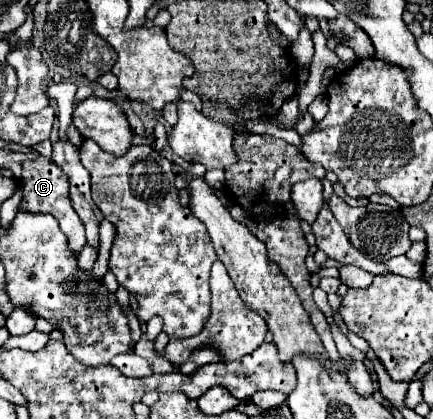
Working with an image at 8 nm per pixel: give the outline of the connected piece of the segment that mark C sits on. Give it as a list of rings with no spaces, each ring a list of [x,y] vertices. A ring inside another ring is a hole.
[[[38,156],[34,160],[24,160],[22,176],[20,176],[20,188],[22,188],[22,200],[20,200],[18,210],[20,212],[32,212],[32,214],[38,214],[38,212],[52,214],[58,220],[60,230],[66,234],[68,248],[72,250],[72,254],[80,254],[84,244],[86,244],[84,224],[80,224],[80,218],[76,216],[76,210],[72,208],[72,202],[68,196],[70,182],[68,182],[68,176],[62,172],[62,168],[44,156]]]

